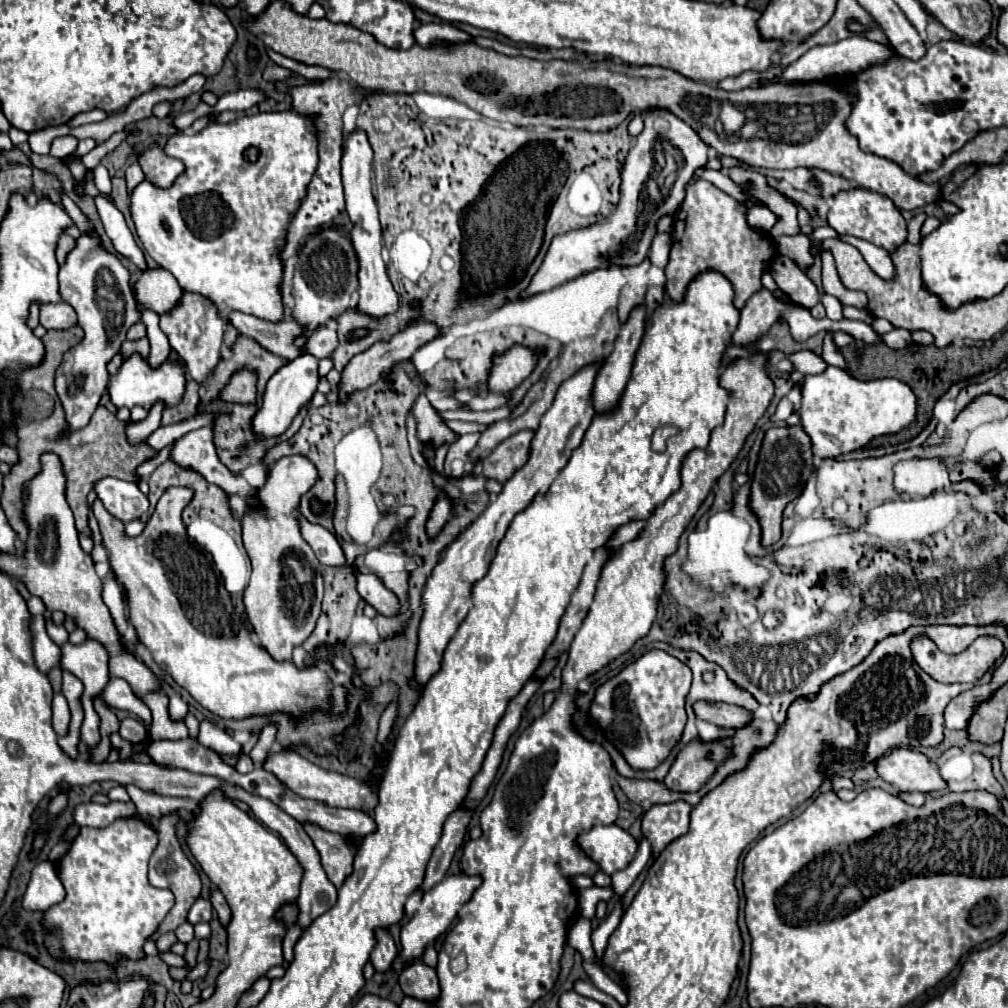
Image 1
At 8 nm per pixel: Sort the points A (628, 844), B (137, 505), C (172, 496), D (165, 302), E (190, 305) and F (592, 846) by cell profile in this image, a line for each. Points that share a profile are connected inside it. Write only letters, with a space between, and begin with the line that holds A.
A F
B
C
D
E

